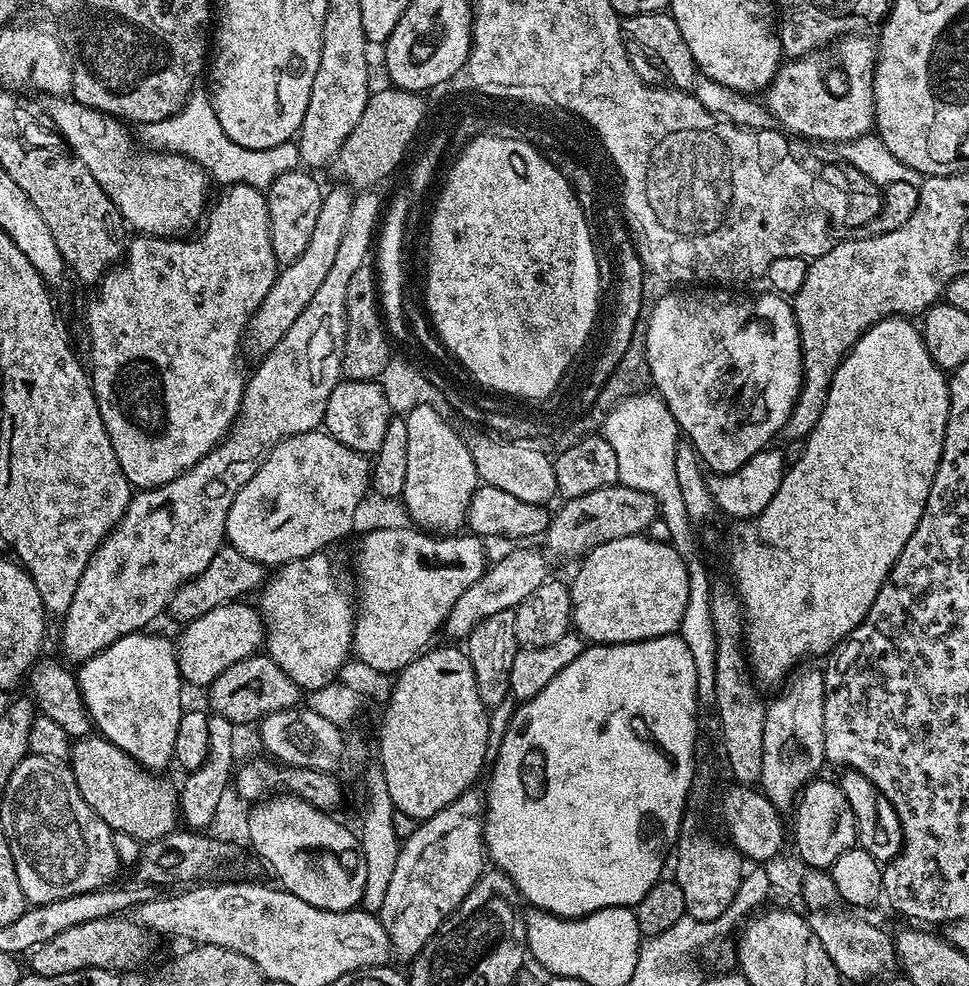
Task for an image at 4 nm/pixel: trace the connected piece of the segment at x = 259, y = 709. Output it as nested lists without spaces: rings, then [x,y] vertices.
[[[257,654],[242,662],[234,662],[226,670],[222,670],[218,681],[220,688],[219,715],[225,716],[232,725],[255,725],[272,712],[281,712],[287,708],[297,707],[301,703],[302,689],[274,662],[267,654]]]

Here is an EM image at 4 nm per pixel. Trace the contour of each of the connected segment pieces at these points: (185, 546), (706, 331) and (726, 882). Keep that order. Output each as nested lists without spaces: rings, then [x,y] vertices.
[[[360,190],[353,195],[349,226],[346,226],[346,235],[338,246],[338,258],[334,258],[334,266],[330,266],[314,298],[306,302],[306,310],[302,310],[302,314],[298,314],[298,319],[294,321],[294,326],[286,330],[282,342],[278,342],[278,346],[267,352],[261,359],[264,361],[257,366],[256,373],[247,377],[240,415],[227,436],[210,450],[210,454],[206,454],[194,466],[178,474],[178,478],[157,488],[137,491],[119,524],[96,547],[96,552],[78,582],[78,590],[74,590],[74,598],[68,611],[62,616],[64,633],[60,636],[60,644],[70,659],[83,662],[106,650],[106,646],[118,642],[118,638],[147,629],[148,623],[160,611],[163,613],[167,609],[175,592],[187,580],[193,580],[195,576],[202,574],[202,570],[210,566],[210,558],[214,558],[214,554],[218,554],[218,550],[225,547],[224,531],[230,506],[238,490],[242,490],[242,486],[246,486],[246,482],[254,478],[254,474],[274,450],[274,446],[294,434],[315,432],[323,425],[326,402],[330,402],[334,386],[342,379],[344,343],[348,333],[350,278],[354,278],[354,273],[369,263],[368,251],[373,251],[381,217],[382,200],[380,202],[376,190]]]
[[[708,286],[703,290],[668,290],[665,292],[668,293],[666,293],[665,296],[662,297],[661,300],[653,306],[652,313],[647,313],[646,322],[648,318],[648,329],[645,330],[644,341],[642,341],[644,354],[648,359],[648,374],[650,377],[651,387],[655,389],[660,399],[663,400],[666,407],[668,407],[668,409],[670,410],[670,414],[673,415],[677,422],[679,431],[686,437],[687,442],[696,449],[696,453],[700,457],[705,469],[711,470],[716,474],[719,474],[721,472],[733,472],[734,470],[741,468],[743,464],[746,463],[746,461],[748,461],[750,458],[761,455],[761,452],[767,449],[769,445],[773,443],[771,442],[771,440],[774,438],[777,439],[777,437],[780,436],[780,431],[782,430],[782,426],[786,422],[786,418],[790,418],[790,410],[794,410],[794,406],[796,405],[796,399],[798,398],[800,387],[802,386],[802,382],[804,381],[804,367],[802,366],[802,350],[800,349],[800,331],[798,330],[796,319],[794,318],[794,314],[792,313],[792,305],[787,299],[785,299],[785,297],[779,294],[773,294],[768,290],[765,290],[765,292],[761,294],[761,296],[739,296],[739,294],[736,293],[739,291],[725,290],[720,286]]]
[[[685,815],[684,821],[680,824],[679,837],[674,845],[674,860],[676,856],[674,879],[682,890],[682,898],[686,898],[685,913],[696,919],[718,918],[738,893],[746,860],[731,843],[723,843],[719,844],[718,841],[712,840],[711,834],[704,829],[702,817]]]

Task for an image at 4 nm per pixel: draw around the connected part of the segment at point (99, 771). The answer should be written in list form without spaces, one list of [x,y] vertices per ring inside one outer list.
[[[92,734],[79,737],[71,745],[70,767],[82,798],[86,798],[86,806],[90,806],[90,810],[94,810],[94,814],[98,814],[98,818],[102,818],[102,822],[106,822],[113,833],[130,834],[136,840],[147,842],[177,831],[178,821],[181,819],[177,785],[172,785],[164,774],[142,767],[130,754],[126,754],[103,736]]]

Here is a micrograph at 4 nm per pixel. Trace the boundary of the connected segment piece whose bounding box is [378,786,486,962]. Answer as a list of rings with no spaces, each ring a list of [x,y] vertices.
[[[473,786],[463,792],[450,806],[438,810],[428,820],[421,820],[416,829],[403,837],[398,860],[394,865],[394,874],[386,889],[386,896],[378,903],[378,915],[386,934],[392,943],[392,951],[405,962],[411,962],[426,946],[428,939],[443,926],[445,920],[470,894],[470,890],[479,882],[486,870],[486,849],[484,846],[484,809],[486,796],[479,787]]]

